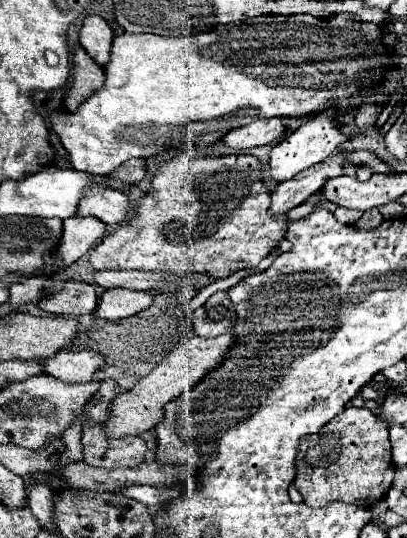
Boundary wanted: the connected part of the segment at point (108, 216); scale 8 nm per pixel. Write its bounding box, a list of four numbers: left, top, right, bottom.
[77,189,131,225]

